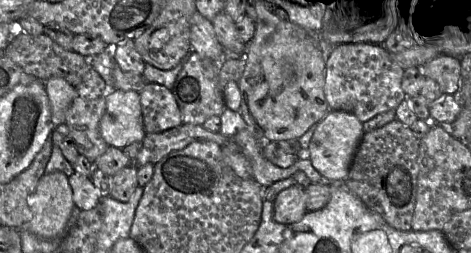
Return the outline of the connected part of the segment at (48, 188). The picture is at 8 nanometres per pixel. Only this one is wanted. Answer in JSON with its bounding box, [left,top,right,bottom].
[25,172,74,237]

